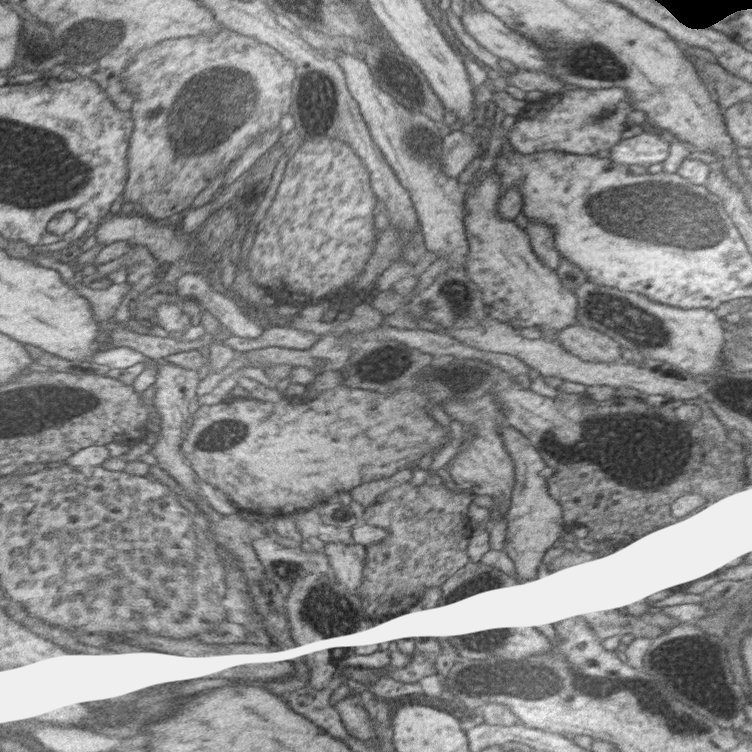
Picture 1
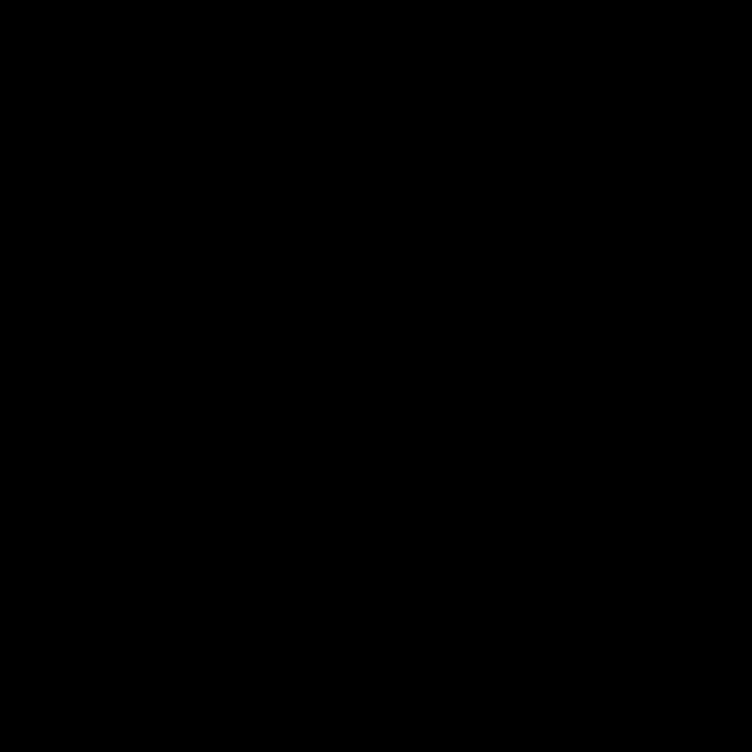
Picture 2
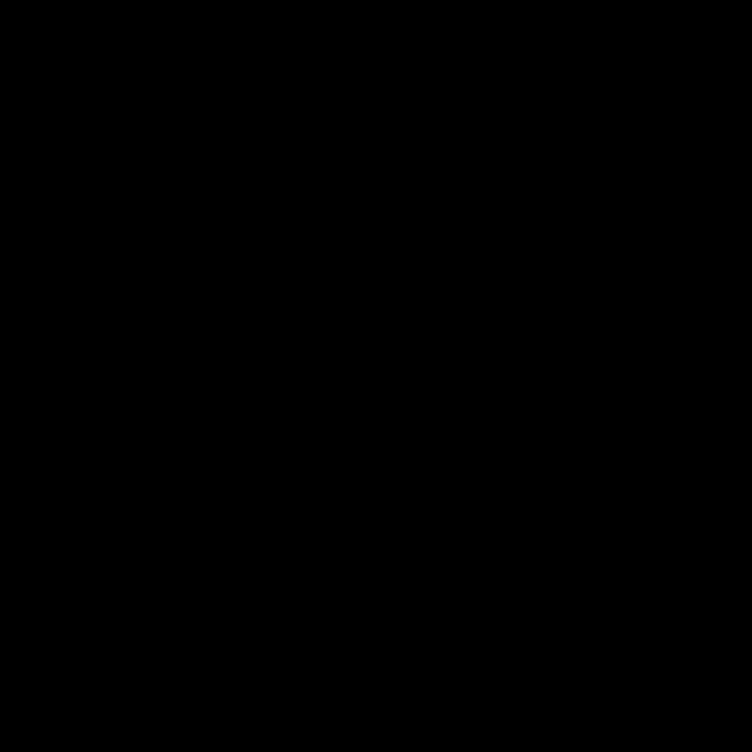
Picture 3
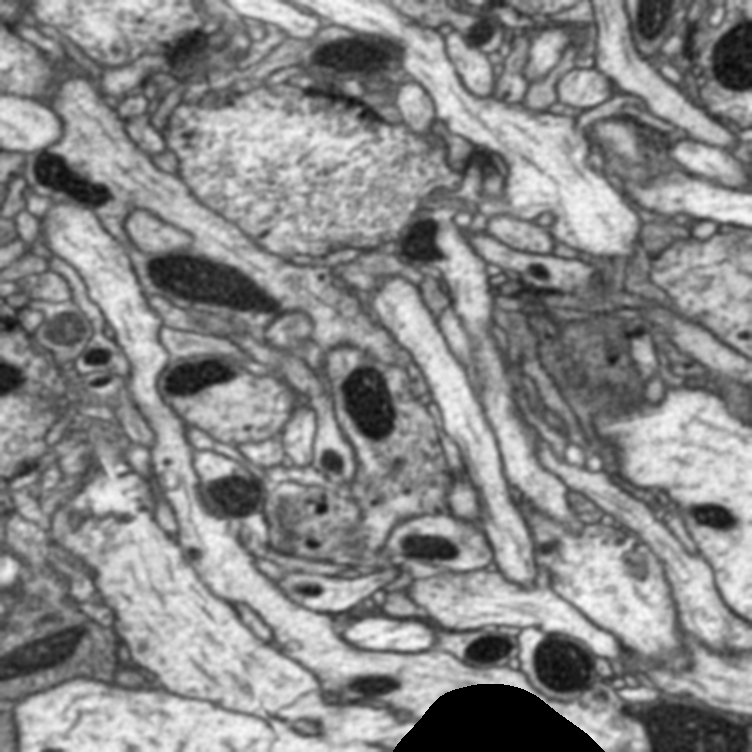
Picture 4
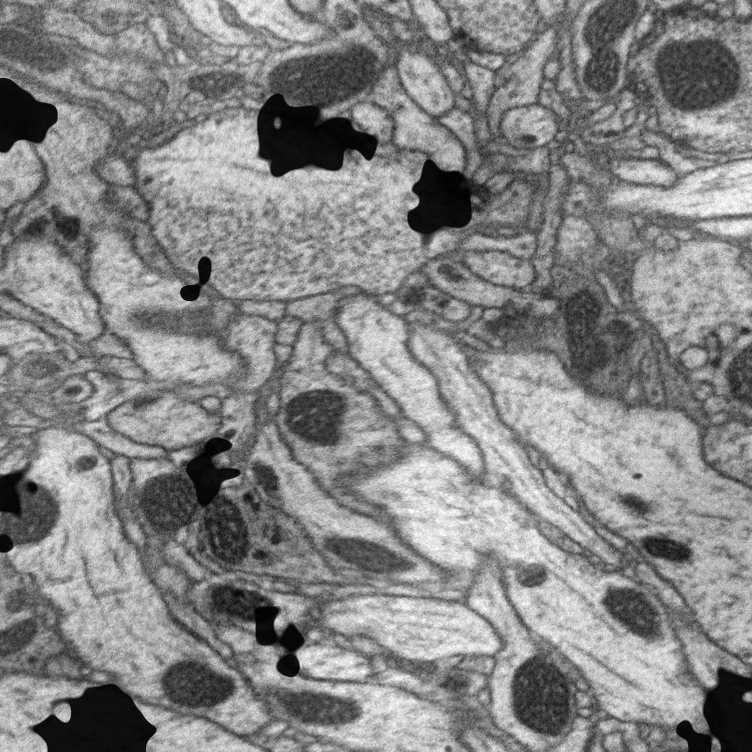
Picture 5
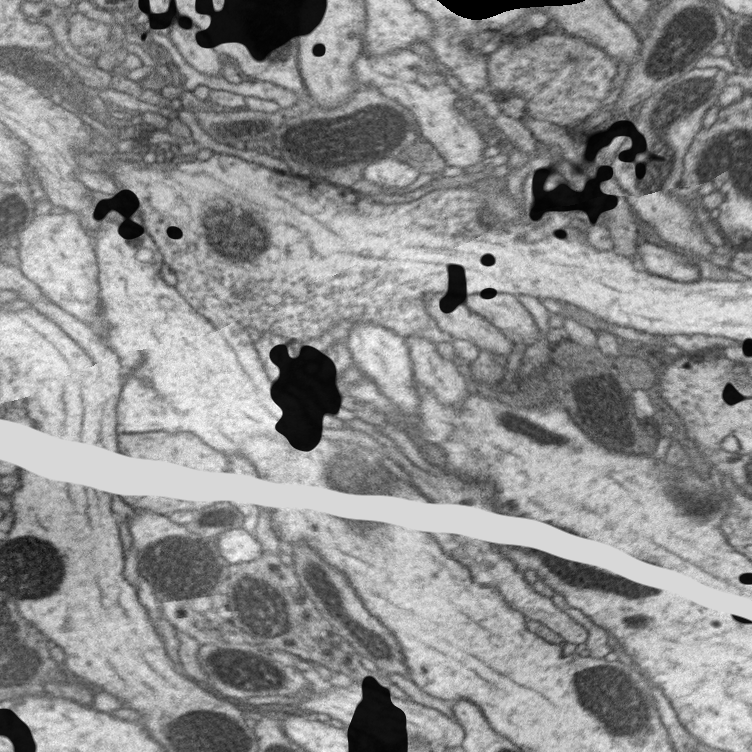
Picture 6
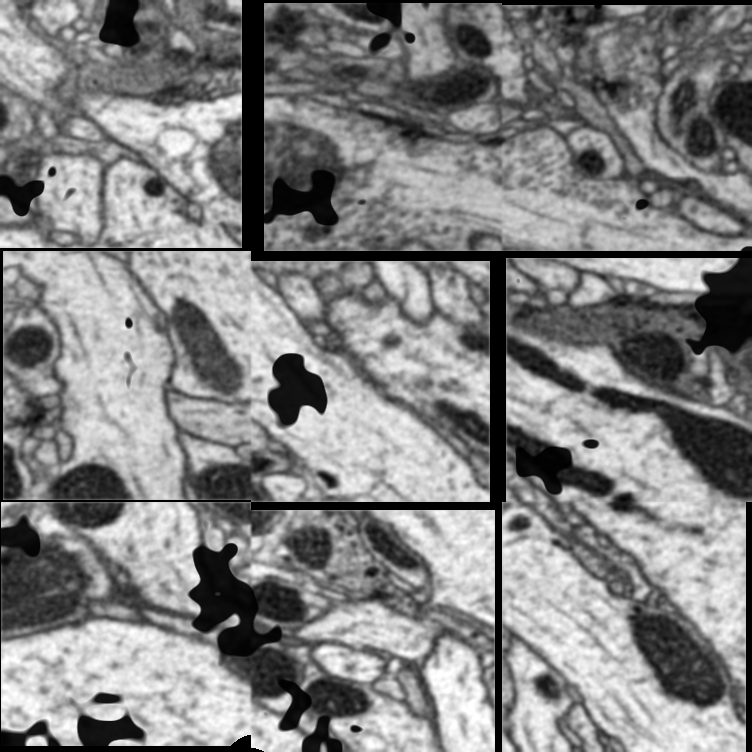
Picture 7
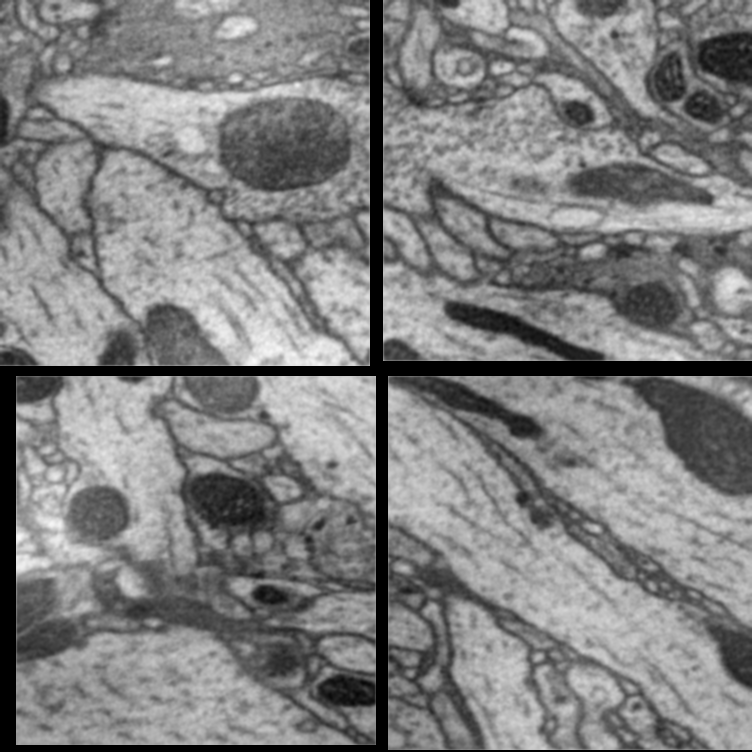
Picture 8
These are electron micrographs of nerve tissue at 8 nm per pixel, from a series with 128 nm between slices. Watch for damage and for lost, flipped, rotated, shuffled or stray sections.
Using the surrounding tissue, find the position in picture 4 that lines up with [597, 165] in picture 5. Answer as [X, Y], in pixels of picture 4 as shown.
[634, 135]

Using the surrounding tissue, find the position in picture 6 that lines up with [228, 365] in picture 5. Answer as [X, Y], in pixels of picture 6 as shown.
[254, 403]

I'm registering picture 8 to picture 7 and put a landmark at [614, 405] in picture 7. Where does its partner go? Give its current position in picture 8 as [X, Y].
[609, 385]

